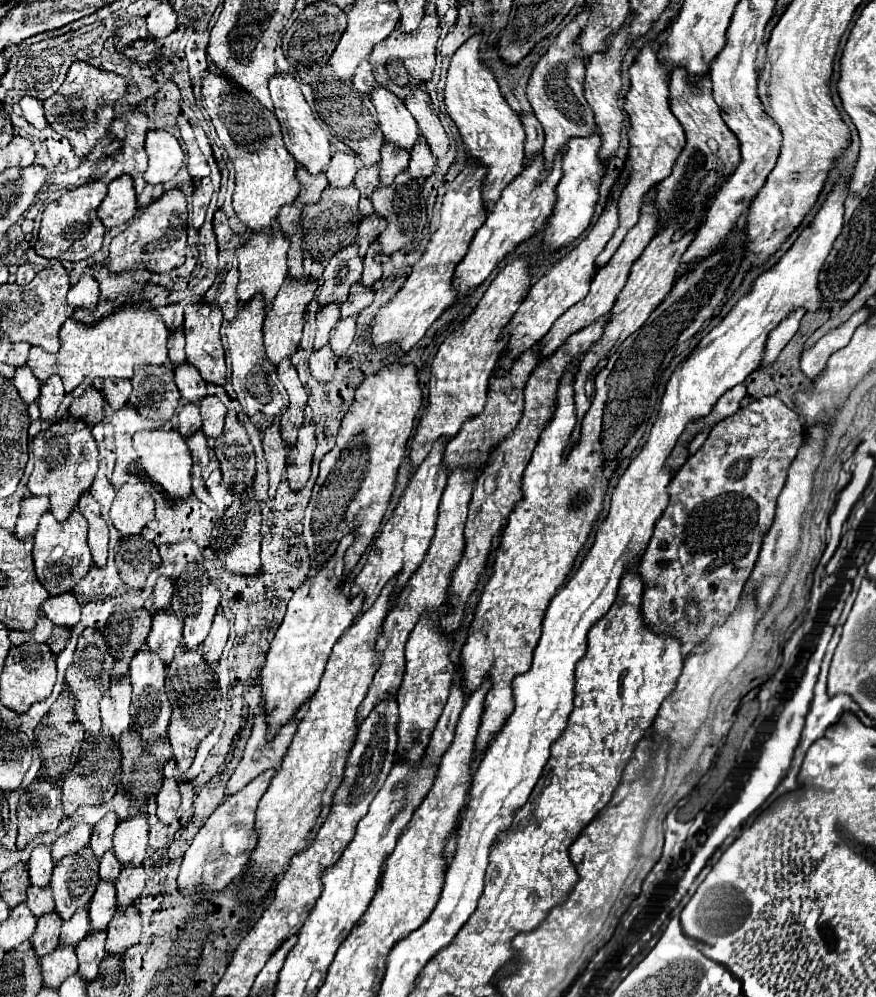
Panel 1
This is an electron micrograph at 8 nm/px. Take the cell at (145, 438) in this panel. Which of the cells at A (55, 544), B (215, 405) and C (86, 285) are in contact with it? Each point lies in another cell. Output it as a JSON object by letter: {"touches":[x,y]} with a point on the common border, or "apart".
{"A":"apart","B":"apart","C":"apart"}

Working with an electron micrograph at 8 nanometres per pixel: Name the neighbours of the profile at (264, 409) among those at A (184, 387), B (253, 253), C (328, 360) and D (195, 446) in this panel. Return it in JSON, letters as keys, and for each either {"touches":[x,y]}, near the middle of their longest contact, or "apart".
{"A":"apart","B":{"touches":[252,298]},"C":"apart","D":"apart"}

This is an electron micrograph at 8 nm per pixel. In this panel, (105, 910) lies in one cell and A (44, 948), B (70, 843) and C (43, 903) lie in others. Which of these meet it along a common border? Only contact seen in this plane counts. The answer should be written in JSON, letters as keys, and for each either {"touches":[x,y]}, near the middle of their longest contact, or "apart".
{"A":"apart","B":"apart","C":"apart"}

